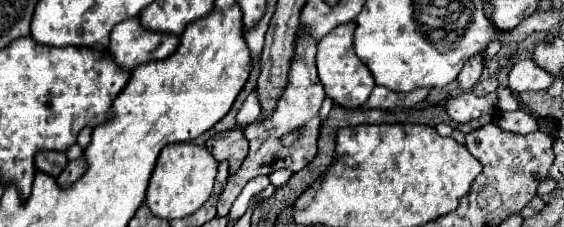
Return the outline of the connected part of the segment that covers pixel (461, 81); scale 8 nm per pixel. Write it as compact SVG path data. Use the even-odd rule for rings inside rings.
M477 54L477 56L469 58L469 60L465 62L465 66L461 68L461 72L459 72L459 76L457 76L459 88L461 88L461 90L473 88L473 86L477 84L477 80L479 80L481 72L483 72L483 58L481 58L481 54Z

